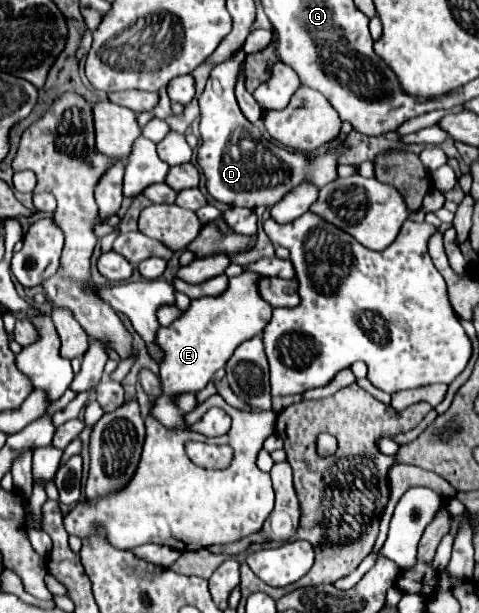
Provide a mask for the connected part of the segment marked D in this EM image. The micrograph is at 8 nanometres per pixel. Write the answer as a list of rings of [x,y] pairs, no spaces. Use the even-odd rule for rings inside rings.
[[[239,50],[229,62],[223,62],[211,70],[209,82],[199,96],[201,108],[201,144],[197,148],[197,164],[205,174],[207,192],[223,204],[241,206],[241,208],[259,208],[259,206],[275,206],[285,194],[301,186],[303,182],[321,188],[337,178],[335,154],[319,154],[307,156],[305,152],[291,152],[283,146],[265,140],[265,136],[255,128],[239,110],[233,88],[237,80],[237,72],[241,62],[245,60],[245,52]]]

